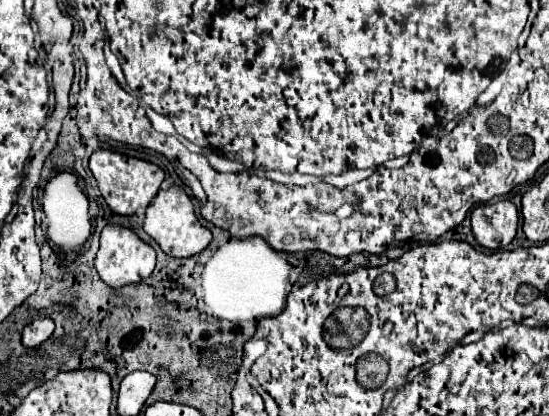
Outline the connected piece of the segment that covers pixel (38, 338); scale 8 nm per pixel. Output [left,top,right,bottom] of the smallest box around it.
[23,317,55,347]

